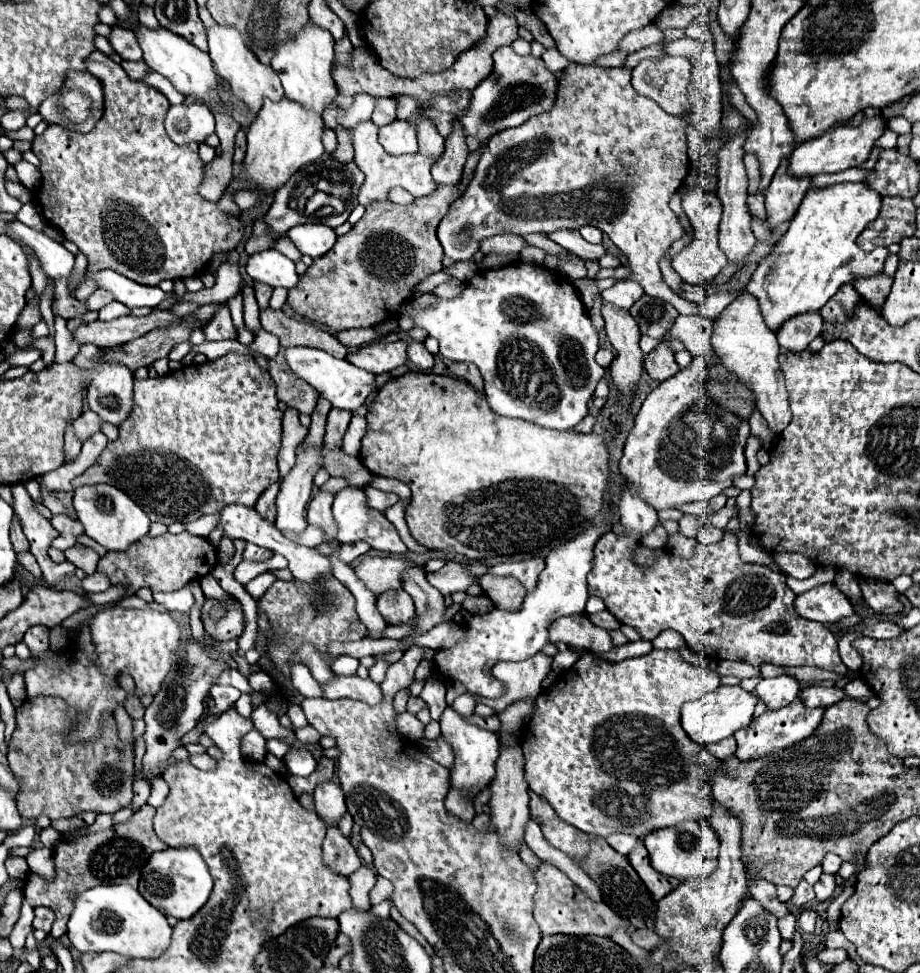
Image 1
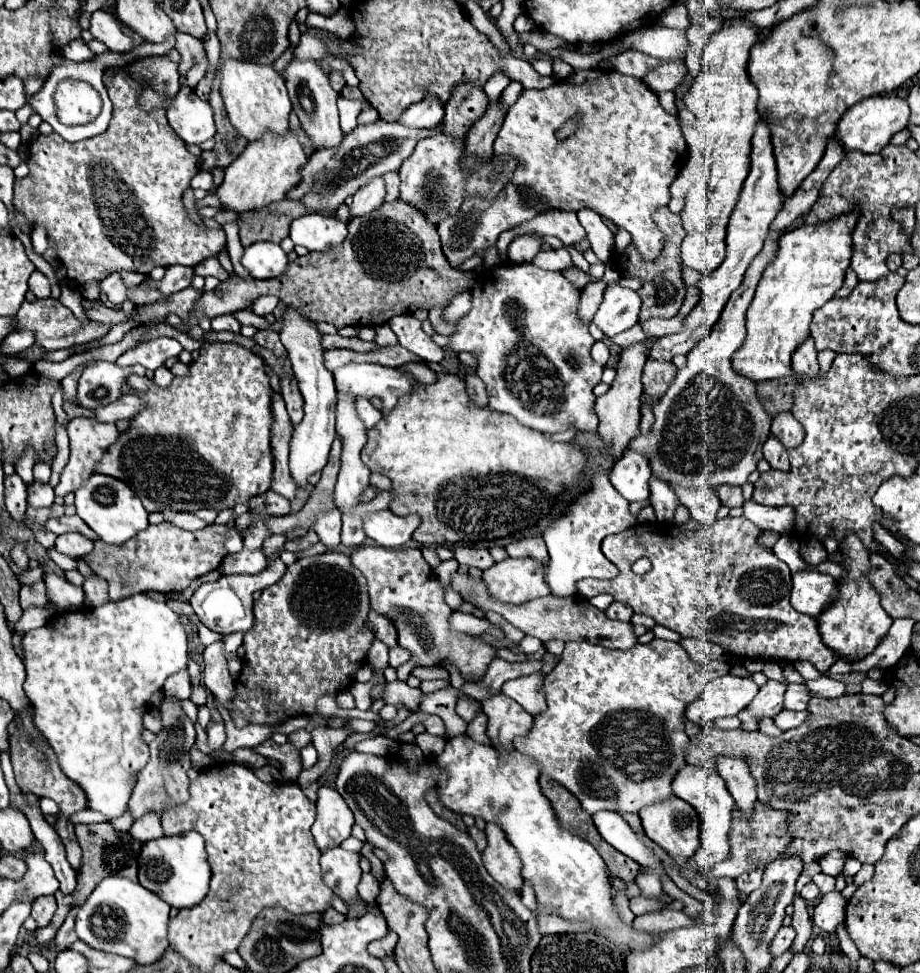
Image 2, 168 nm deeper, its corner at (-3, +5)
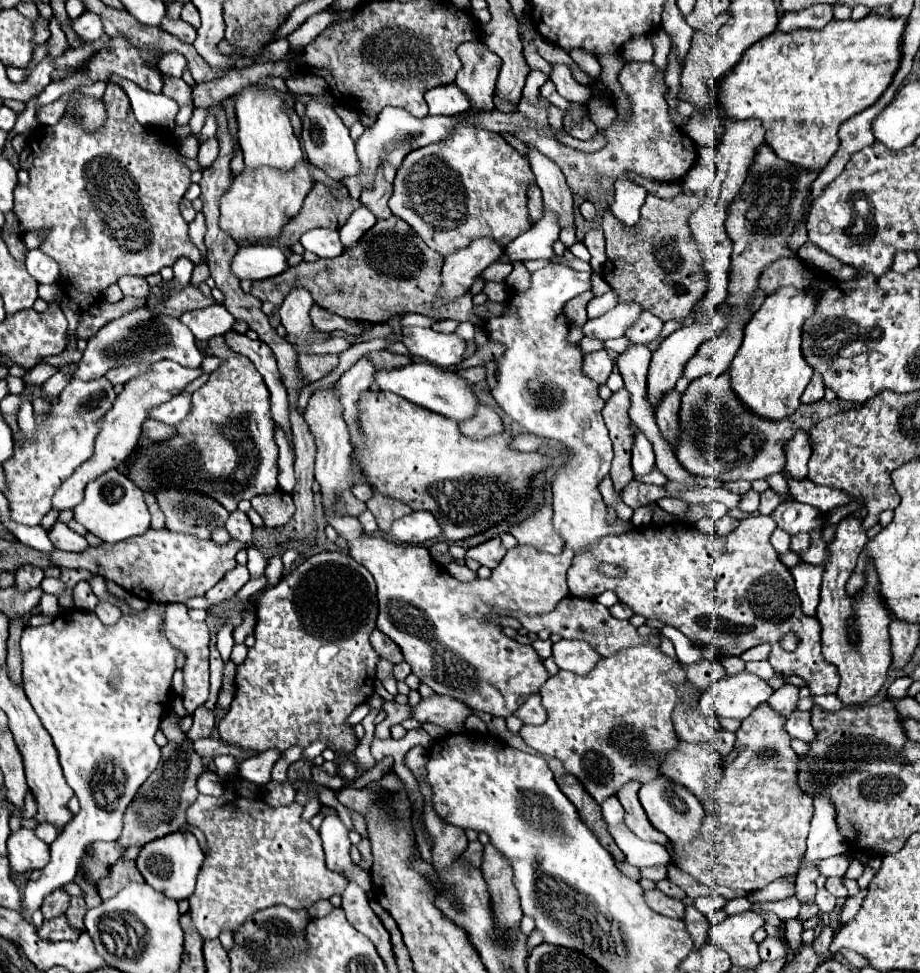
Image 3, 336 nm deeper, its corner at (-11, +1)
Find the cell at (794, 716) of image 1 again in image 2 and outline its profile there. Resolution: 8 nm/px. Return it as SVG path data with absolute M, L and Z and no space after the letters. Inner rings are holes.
M780 711L776 717L774 717L774 723L776 727L780 727L782 731L788 731L788 729L794 729L798 727L802 721L806 721L810 713L808 711Z

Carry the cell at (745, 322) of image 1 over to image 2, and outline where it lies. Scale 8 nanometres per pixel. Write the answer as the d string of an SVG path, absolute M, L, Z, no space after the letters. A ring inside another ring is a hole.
M780 413L778 417L774 417L772 421L772 435L778 437L778 441L782 441L782 445L786 449L794 449L802 443L804 437L804 429L802 425L794 419L792 413Z

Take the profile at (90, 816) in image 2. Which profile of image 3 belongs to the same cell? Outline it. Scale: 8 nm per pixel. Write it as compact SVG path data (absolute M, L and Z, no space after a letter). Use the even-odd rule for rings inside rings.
M40 823L38 827L36 827L36 831L34 831L42 841L46 841L48 845L58 837L58 827L56 825L52 825L52 823Z

